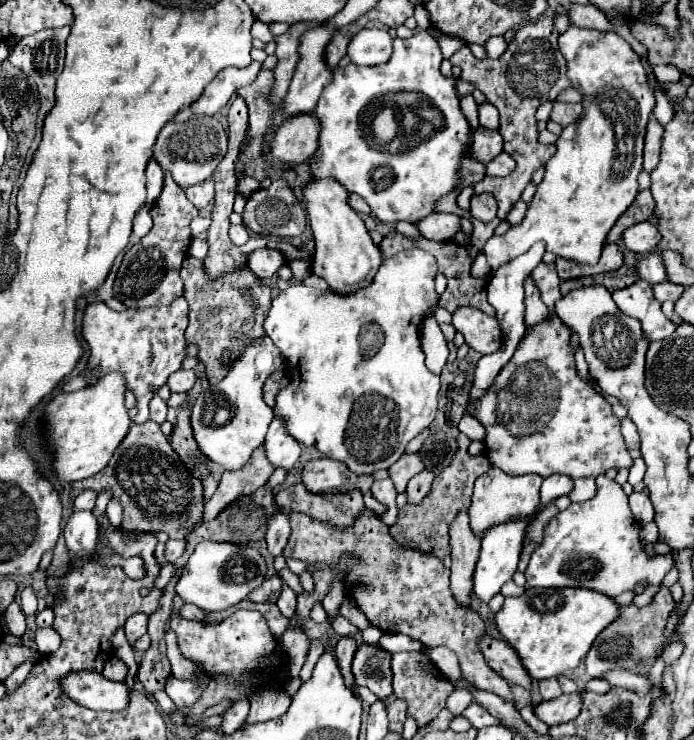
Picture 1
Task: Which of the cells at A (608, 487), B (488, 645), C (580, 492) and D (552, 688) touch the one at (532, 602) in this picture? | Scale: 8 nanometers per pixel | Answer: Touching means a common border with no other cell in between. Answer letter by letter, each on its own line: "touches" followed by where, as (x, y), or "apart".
A: touches (572, 586)
B: touches (520, 658)
C: apart
D: touches (545, 678)

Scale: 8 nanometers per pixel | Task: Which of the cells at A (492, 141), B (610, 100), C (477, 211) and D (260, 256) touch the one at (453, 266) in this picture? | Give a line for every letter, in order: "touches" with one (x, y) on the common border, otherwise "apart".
A: apart
B: touches (473, 274)
C: apart
D: apart

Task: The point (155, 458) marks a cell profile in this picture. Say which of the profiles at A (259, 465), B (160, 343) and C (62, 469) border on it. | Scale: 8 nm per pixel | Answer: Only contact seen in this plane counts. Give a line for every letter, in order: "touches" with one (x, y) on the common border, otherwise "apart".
A: touches (203, 511)
B: touches (140, 423)
C: touches (108, 460)

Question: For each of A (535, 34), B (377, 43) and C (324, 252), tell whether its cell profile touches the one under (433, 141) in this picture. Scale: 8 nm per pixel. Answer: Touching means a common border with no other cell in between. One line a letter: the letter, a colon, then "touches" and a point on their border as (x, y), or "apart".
A: touches (479, 181)
B: touches (376, 65)
C: touches (334, 179)

